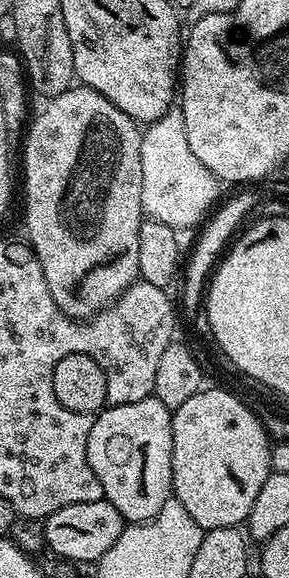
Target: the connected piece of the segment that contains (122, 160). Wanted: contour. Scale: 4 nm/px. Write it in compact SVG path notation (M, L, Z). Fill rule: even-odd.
M74 86L69 88L63 94L52 97L48 101L49 104L37 117L32 117L31 123L28 125L27 131L23 136L23 145L25 144L25 228L29 231L27 243L33 252L39 258L39 266L43 270L43 278L47 278L47 290L51 290L51 298L55 298L57 305L65 311L66 316L74 318L93 318L100 313L101 309L108 308L113 301L117 300L124 294L131 285L138 279L137 271L139 270L139 226L143 219L143 209L141 203L143 202L143 162L141 161L141 134L142 129L139 127L138 121L132 120L127 114L123 114L123 110L119 110L119 106L115 106L115 102L111 102L99 94L93 88L84 86Z

